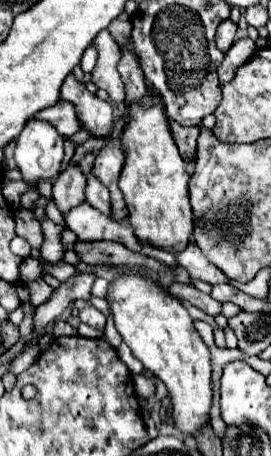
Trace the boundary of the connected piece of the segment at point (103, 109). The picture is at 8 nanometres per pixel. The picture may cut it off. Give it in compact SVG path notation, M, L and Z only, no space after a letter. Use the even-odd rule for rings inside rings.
M68 75L64 79L60 99L66 99L74 105L82 129L86 129L92 137L108 137L112 133L112 105L108 101L100 101L94 93L86 91L84 83L78 83L74 75Z

